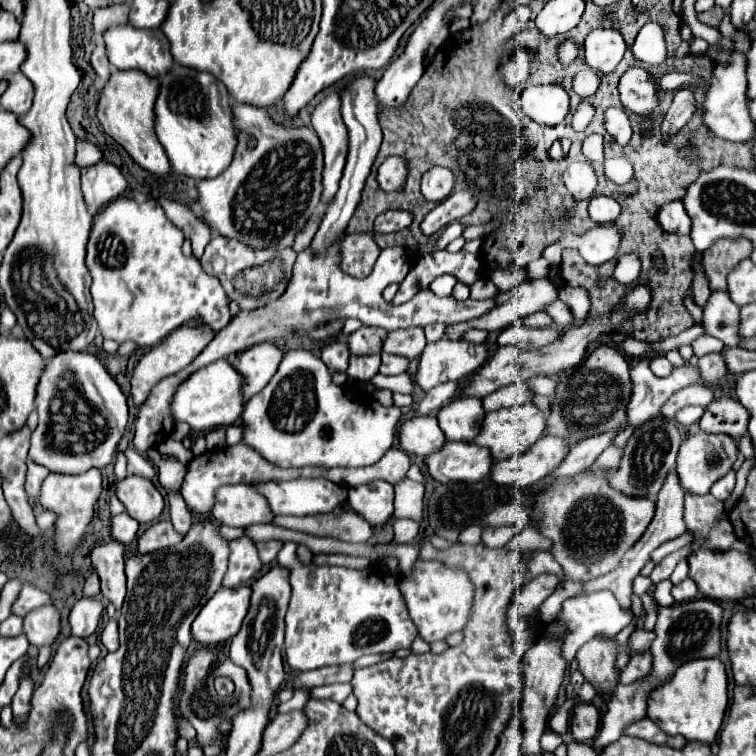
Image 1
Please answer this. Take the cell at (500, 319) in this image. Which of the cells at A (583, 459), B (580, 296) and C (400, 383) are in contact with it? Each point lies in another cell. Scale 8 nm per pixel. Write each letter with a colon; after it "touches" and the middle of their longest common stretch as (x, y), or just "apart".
A: apart
B: touches (557, 292)
C: apart

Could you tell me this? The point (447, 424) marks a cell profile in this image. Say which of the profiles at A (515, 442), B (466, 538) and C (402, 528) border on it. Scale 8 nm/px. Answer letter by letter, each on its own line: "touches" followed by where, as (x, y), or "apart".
A: touches (479, 429)
B: apart
C: apart

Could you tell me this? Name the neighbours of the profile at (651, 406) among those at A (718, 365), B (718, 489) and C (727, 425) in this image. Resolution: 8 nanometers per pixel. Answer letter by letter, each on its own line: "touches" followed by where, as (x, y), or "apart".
A: touches (700, 374)
B: apart
C: apart

